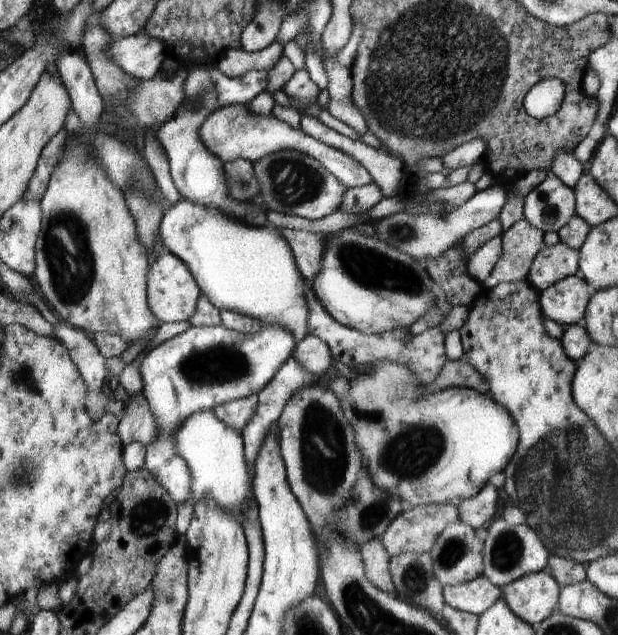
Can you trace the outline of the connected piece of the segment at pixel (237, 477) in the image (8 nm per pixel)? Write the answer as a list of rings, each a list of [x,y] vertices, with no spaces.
[[[213,409],[210,411],[198,411],[192,413],[176,431],[174,435],[174,449],[176,453],[182,457],[182,461],[186,463],[186,467],[190,469],[190,477],[192,477],[193,485],[190,485],[190,493],[192,499],[189,501],[198,503],[200,499],[214,499],[218,503],[218,507],[222,511],[226,511],[230,517],[234,517],[242,527],[246,525],[248,519],[248,509],[250,509],[250,499],[254,499],[253,473],[246,463],[244,457],[244,447],[241,431],[232,429],[233,425],[224,425],[217,415],[214,415]]]

